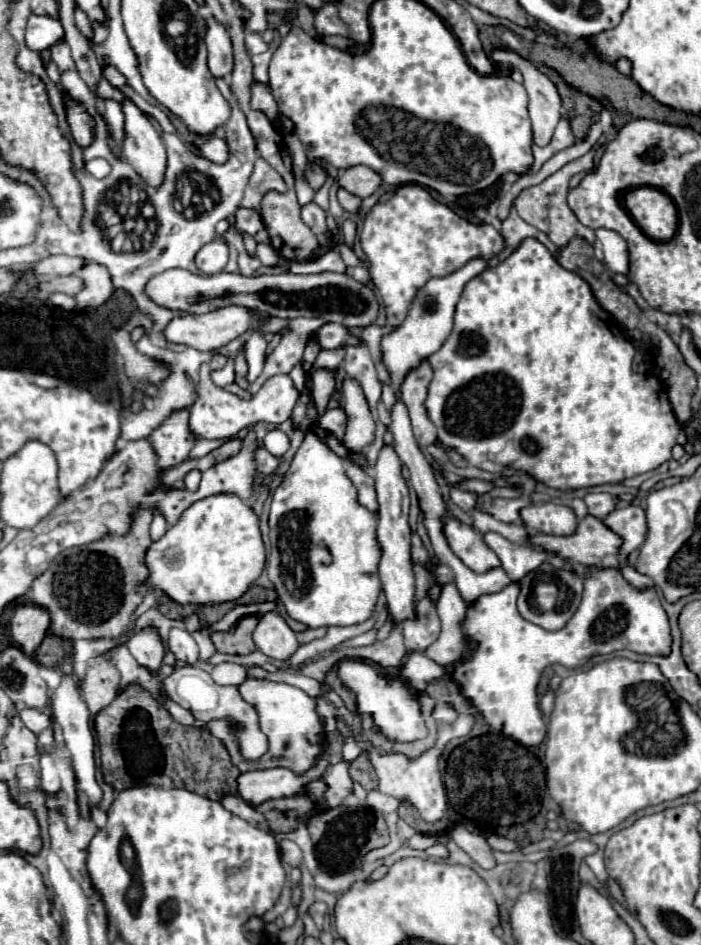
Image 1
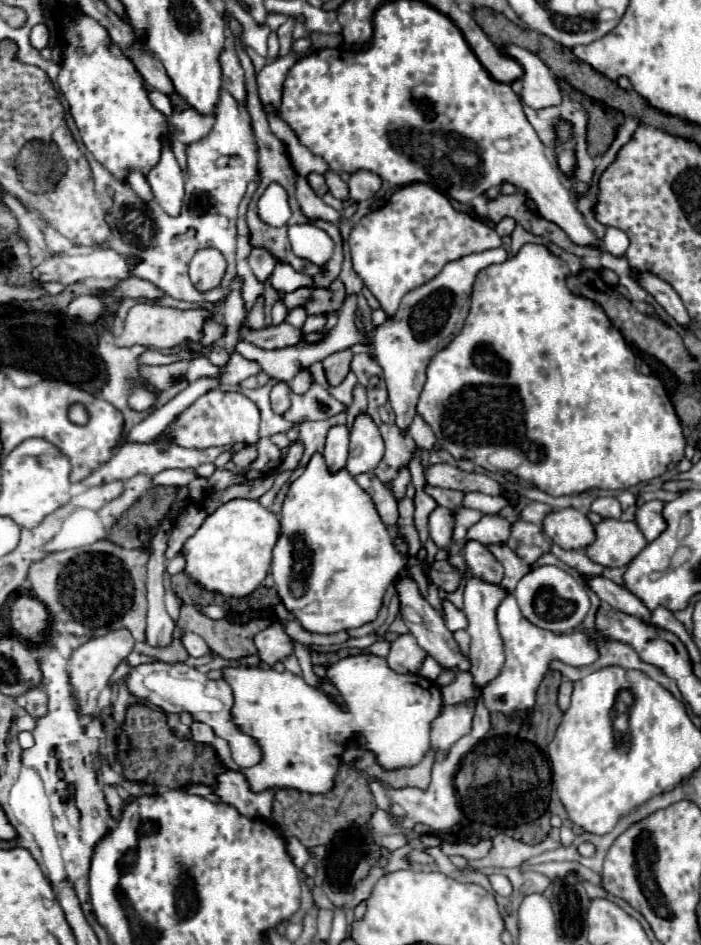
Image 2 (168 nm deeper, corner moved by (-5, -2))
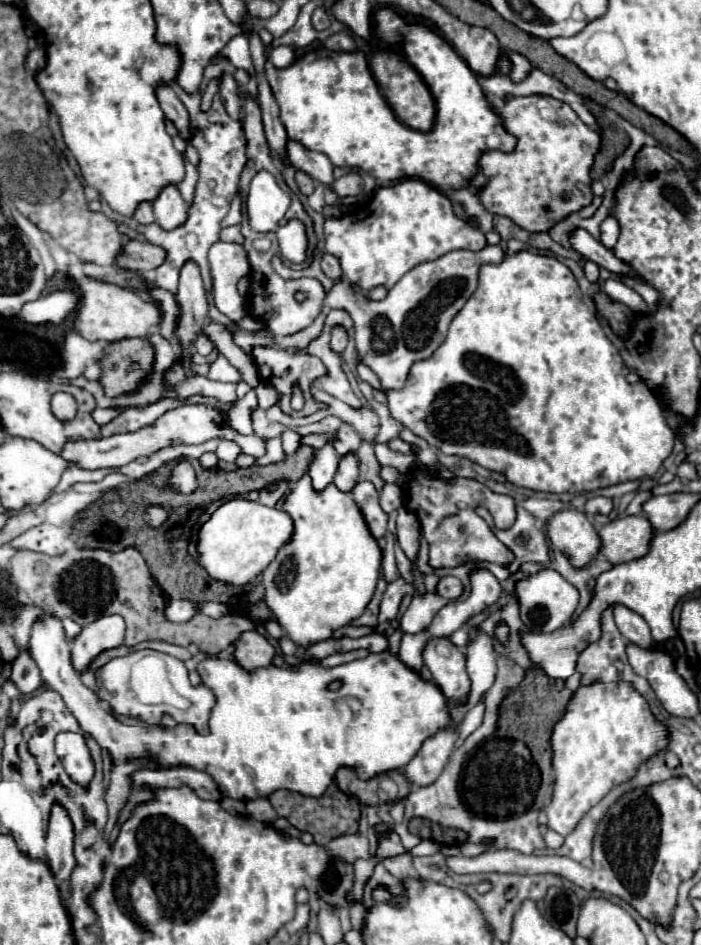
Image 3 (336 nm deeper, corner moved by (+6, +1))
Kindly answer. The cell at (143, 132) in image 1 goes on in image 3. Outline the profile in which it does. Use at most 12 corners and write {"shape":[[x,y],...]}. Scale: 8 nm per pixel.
{"shape":[[175,185],[153,201],[155,221],[163,229],[185,223],[187,203]]}

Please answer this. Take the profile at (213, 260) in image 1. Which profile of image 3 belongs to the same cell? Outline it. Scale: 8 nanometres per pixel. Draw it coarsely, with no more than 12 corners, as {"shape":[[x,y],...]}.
{"shape":[[199,265],[181,267],[175,337],[189,361],[189,347],[209,323]]}

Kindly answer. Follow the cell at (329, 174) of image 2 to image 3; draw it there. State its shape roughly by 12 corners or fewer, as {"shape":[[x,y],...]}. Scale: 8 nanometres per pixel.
{"shape":[[287,141],[291,165],[333,185],[333,165],[323,153]]}

